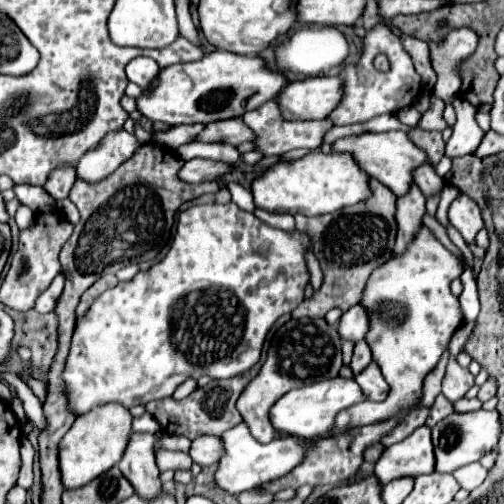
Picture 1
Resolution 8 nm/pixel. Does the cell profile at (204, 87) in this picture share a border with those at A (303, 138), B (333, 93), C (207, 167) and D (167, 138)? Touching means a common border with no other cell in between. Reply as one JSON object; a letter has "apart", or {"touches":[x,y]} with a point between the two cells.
{"A":{"touches":[257,106]},"B":{"touches":[280,89]},"C":"apart","D":{"touches":[188,124]}}

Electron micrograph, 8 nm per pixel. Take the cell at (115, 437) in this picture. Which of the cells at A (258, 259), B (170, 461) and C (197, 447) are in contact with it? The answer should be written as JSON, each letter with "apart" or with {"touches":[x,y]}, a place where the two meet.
{"A":{"touches":[103,404]},"B":"apart","C":"apart"}

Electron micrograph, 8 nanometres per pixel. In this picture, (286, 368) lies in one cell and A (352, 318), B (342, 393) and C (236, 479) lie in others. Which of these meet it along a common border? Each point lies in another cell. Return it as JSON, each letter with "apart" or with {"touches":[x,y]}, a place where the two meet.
{"A":{"touches":[338,333]},"B":{"touches":[286,393]},"C":{"touches":[255,437]}}

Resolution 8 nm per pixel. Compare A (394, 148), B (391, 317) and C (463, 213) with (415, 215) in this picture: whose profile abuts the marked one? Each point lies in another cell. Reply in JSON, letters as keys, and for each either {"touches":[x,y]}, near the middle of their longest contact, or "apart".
{"A":{"touches":[405,192]},"B":{"touches":[408,243]},"C":"apart"}

